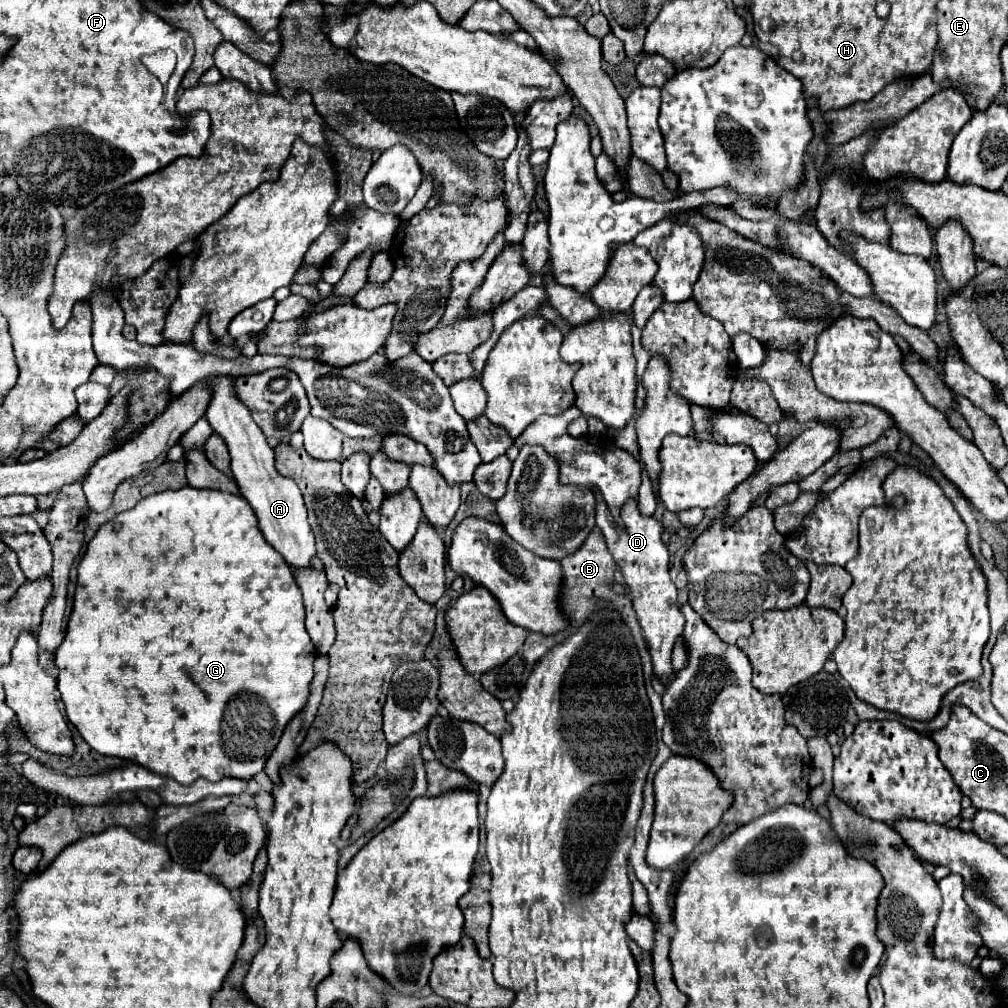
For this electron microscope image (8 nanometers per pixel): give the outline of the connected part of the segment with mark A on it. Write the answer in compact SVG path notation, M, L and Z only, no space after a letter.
M212 375L204 383L212 389L212 399L206 409L206 419L216 435L226 441L232 459L232 473L242 497L250 503L258 517L258 525L266 541L286 559L292 567L306 567L314 557L314 533L306 519L306 507L298 485L282 477L274 467L274 449L266 443L264 433L252 421L248 407L236 395L234 375Z

